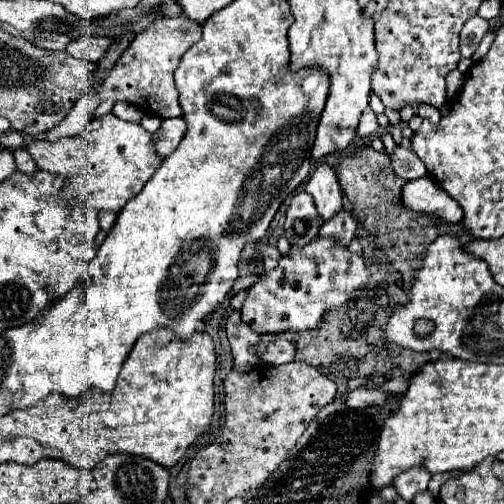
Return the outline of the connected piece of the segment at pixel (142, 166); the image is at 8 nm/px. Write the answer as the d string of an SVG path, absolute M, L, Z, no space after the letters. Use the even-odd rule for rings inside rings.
M114 113L92 119L86 129L68 139L56 143L50 141L30 141L28 151L34 157L38 169L64 175L66 189L62 193L68 199L76 199L96 207L98 211L120 211L134 195L142 191L146 181L156 173L162 159L154 151L152 133L148 133L138 123L120 121Z

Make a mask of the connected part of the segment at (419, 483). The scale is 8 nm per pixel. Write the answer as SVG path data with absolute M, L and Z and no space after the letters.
M408 469L406 473L400 473L394 481L392 481L392 487L406 499L406 501L412 501L412 497L418 493L418 491L424 491L428 487L428 481L430 481L430 471L428 469Z

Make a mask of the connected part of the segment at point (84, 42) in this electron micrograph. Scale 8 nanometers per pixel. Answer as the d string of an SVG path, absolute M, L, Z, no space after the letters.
M78 37L78 41L70 41L64 51L76 59L98 63L106 55L106 49L110 45L112 41L108 37Z

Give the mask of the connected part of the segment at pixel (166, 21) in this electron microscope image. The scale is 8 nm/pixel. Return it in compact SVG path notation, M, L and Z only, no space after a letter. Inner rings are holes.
M160 17L154 25L148 25L142 33L134 37L130 47L124 51L120 61L106 75L98 87L100 99L130 101L140 105L142 111L154 113L158 117L182 117L178 105L178 93L174 87L174 69L178 67L182 55L202 37L202 25L186 17Z

